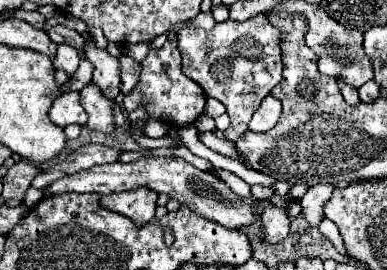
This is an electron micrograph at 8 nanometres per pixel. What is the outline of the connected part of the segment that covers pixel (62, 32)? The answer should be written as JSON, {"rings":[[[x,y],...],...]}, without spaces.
{"rings":[[[55,25],[55,27],[51,27],[49,31],[49,37],[59,45],[59,43],[69,43],[71,47],[75,47],[77,51],[81,51],[81,47],[83,47],[83,43],[85,43],[85,39],[77,33],[77,31],[73,31],[73,29],[67,29],[67,27],[63,27],[63,25]]]}

